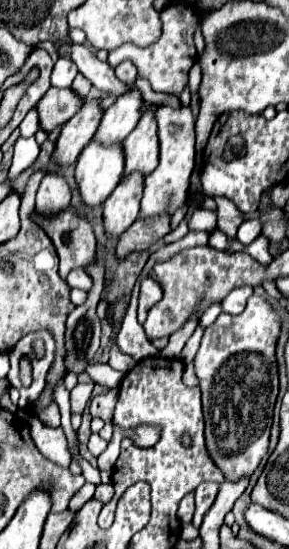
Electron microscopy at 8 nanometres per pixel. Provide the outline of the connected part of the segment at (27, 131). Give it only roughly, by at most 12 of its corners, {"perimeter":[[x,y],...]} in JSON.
{"perimeter":[[30,109],[20,131],[24,137],[32,137],[38,131],[38,113]]}

